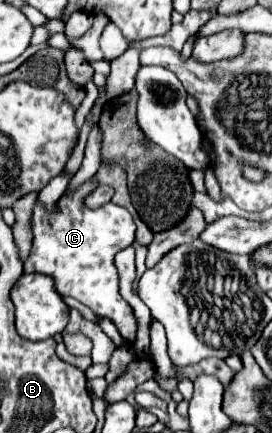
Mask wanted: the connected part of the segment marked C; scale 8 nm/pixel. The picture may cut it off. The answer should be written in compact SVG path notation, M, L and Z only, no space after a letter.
M87 184L63 194L57 202L57 212L45 210L41 202L35 202L31 214L31 252L25 260L25 274L47 274L55 278L57 290L63 296L71 296L89 306L95 314L109 318L127 344L135 342L137 318L133 308L119 294L119 272L113 258L119 250L127 248L135 240L135 222L131 214L115 204L105 204L97 210L87 208L85 202Z

